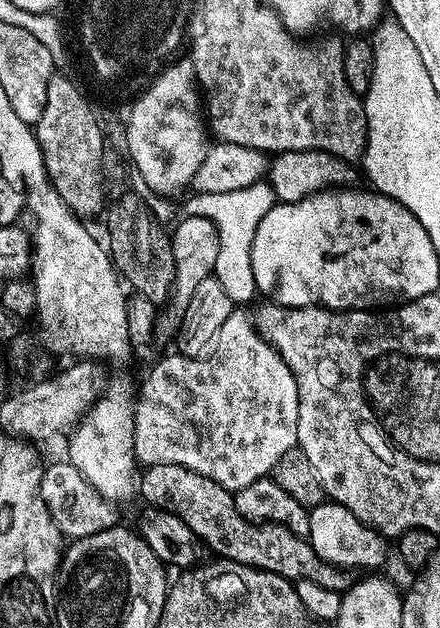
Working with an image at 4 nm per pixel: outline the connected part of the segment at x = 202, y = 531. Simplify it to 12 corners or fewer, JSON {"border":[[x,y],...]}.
{"border":[[151,465],[139,497],[187,523],[218,558],[355,584],[304,536],[241,517],[233,493],[182,465]]}

